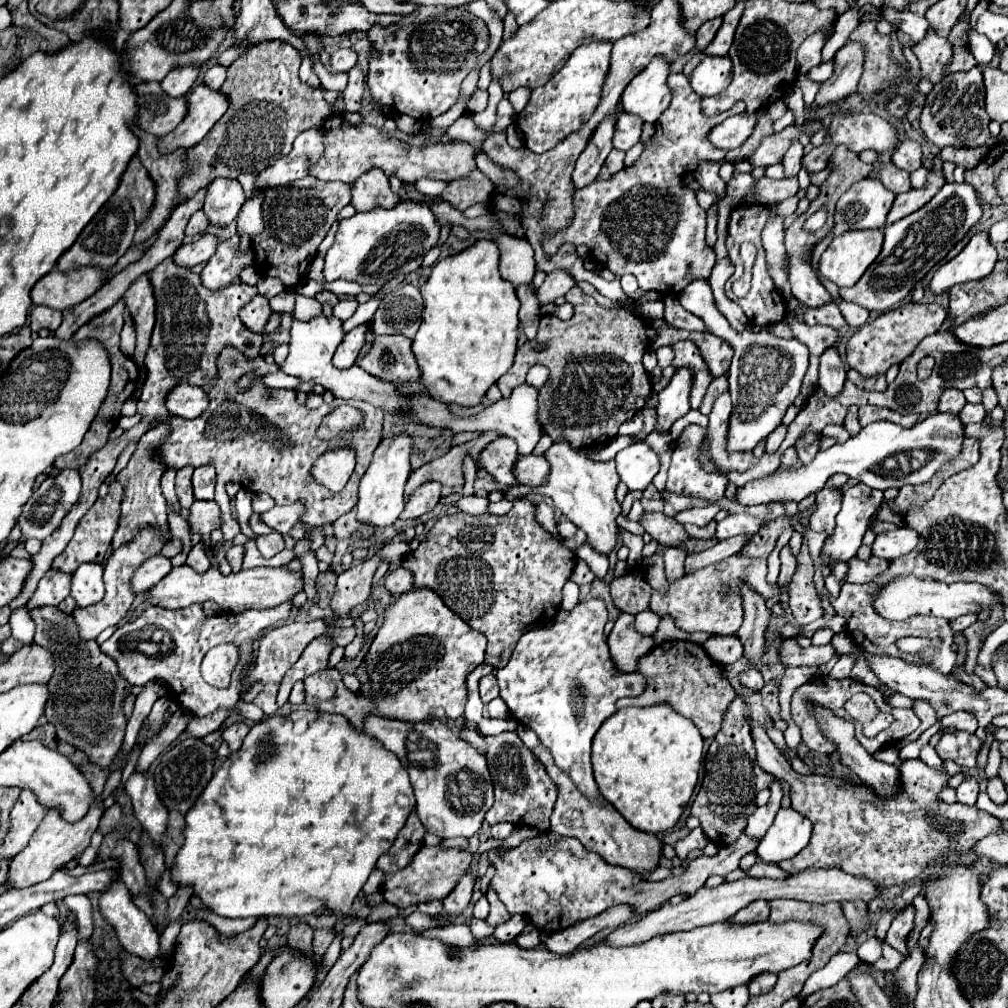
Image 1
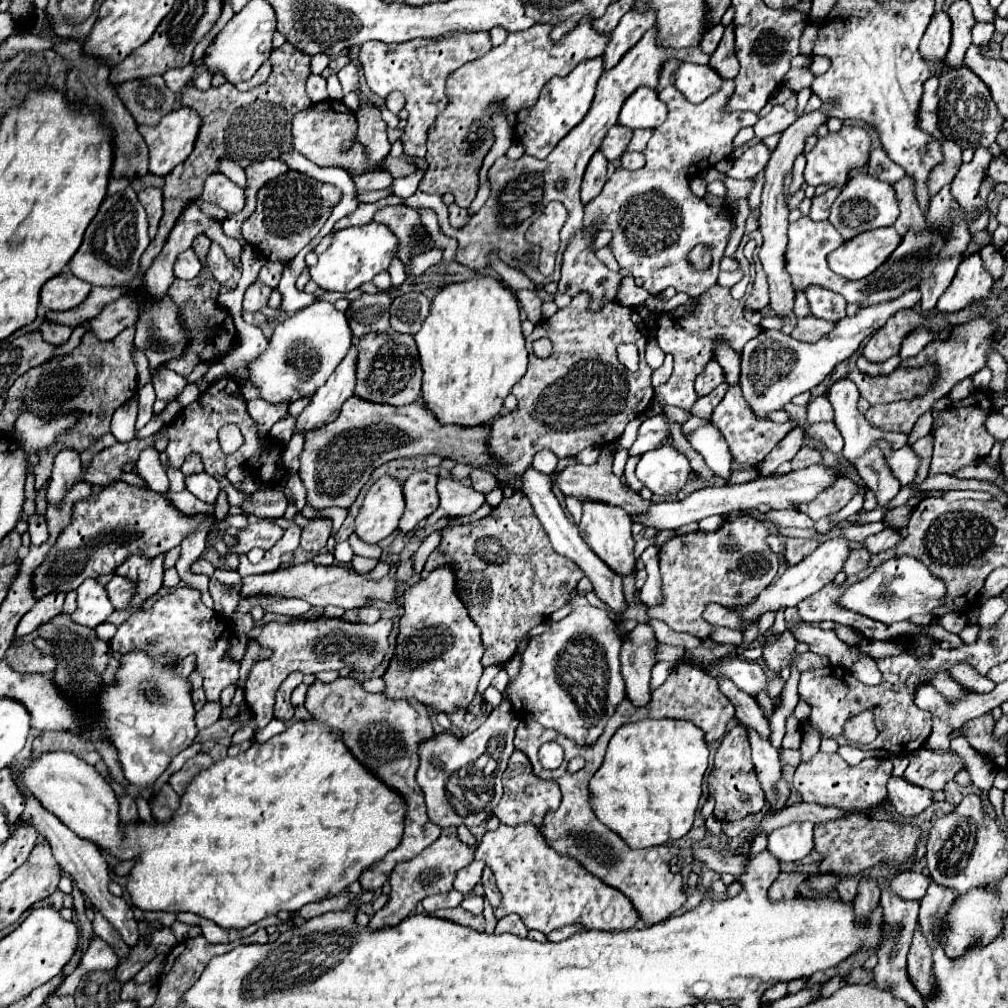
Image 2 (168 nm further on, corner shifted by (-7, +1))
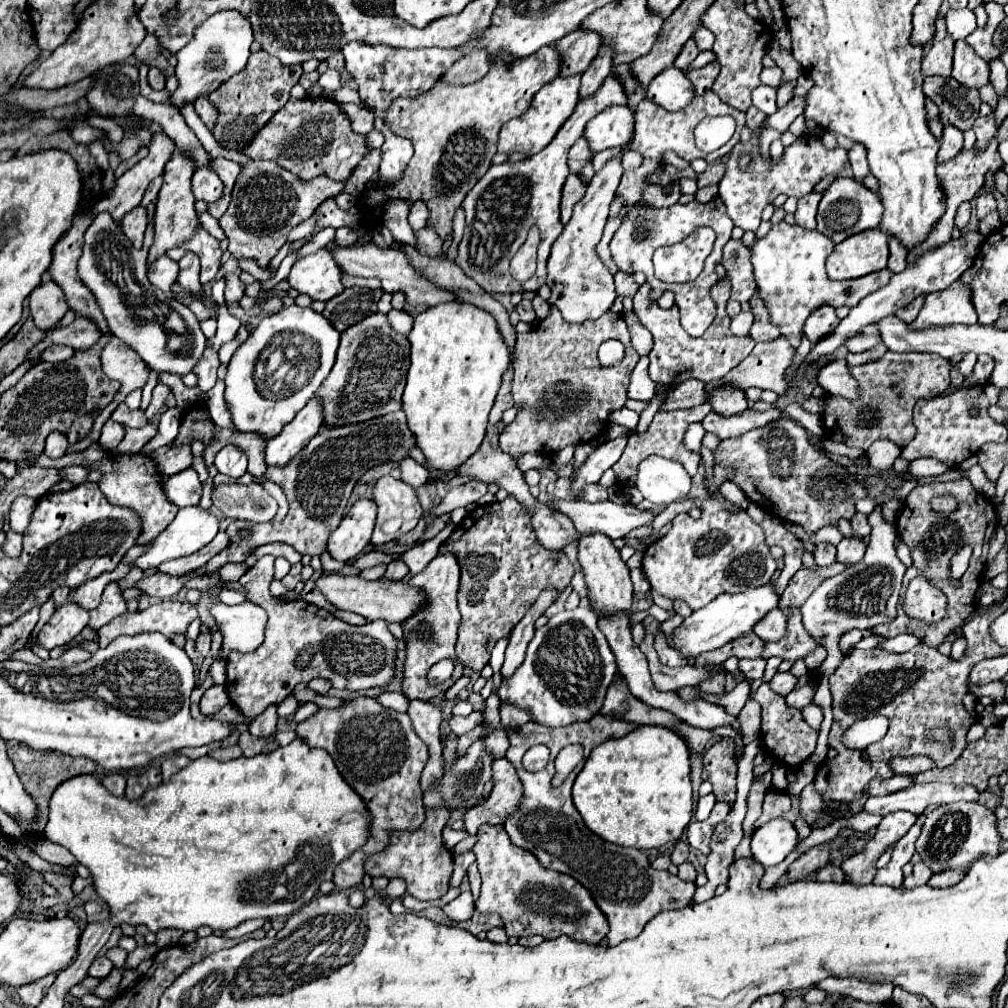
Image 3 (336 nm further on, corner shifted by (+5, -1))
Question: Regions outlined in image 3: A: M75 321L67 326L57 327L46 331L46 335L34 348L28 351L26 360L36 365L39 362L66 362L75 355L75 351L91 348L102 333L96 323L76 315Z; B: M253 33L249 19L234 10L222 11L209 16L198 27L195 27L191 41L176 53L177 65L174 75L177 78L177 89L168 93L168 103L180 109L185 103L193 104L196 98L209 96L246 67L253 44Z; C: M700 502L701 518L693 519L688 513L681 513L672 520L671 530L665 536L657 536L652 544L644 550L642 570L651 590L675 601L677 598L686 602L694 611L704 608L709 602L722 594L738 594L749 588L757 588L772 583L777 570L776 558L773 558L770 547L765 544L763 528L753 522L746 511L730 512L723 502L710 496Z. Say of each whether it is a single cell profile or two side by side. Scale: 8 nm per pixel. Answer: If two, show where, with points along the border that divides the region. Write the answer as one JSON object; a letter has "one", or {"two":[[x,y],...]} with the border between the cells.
{"A":{"two":[[75,350],[67,345],[53,345],[41,354],[42,360]]},"B":"one","C":"one"}

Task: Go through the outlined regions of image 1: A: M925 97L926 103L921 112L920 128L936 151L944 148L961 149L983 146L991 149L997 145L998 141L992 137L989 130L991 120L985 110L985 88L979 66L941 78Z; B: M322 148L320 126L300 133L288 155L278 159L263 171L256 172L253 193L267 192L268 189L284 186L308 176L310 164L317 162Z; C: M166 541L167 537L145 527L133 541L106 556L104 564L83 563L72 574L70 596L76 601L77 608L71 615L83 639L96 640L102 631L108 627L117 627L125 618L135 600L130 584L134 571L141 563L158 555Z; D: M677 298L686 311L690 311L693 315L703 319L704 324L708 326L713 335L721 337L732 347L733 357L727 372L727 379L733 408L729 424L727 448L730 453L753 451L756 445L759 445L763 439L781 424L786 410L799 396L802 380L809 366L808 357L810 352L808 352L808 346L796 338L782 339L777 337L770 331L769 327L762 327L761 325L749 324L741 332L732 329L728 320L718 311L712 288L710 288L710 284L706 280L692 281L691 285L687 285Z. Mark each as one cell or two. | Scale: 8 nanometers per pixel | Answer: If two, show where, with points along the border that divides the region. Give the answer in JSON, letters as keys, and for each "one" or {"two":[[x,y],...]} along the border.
{"A":"one","B":"one","C":{"two":[[103,564],[104,596],[98,602],[77,608]]},"D":"one"}

